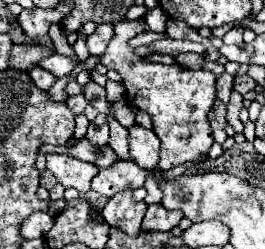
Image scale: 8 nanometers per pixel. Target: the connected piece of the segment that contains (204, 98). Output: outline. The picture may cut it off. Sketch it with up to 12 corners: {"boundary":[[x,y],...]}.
{"boundary":[[143,19],[114,26],[102,64],[152,118],[158,168],[208,154],[210,70],[150,64],[126,44]]}

